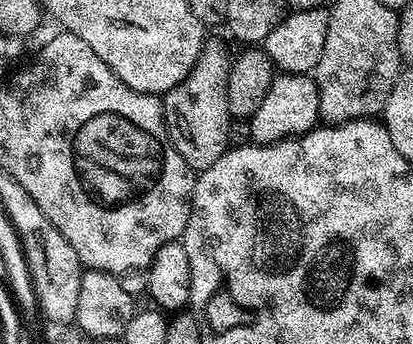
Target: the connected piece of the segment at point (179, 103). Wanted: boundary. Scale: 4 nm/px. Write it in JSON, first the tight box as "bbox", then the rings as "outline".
{"bbox":[162,48,232,172],"outline":[[[211,48],[204,49],[194,63],[193,70],[186,78],[173,88],[173,90],[164,93],[162,99],[163,120],[167,130],[167,139],[172,146],[181,154],[186,164],[192,171],[200,172],[213,166],[218,158],[227,151],[230,141],[228,138],[228,128],[232,122],[232,116],[228,110],[228,70],[230,68],[230,59],[223,57],[217,51],[211,51]]]}

